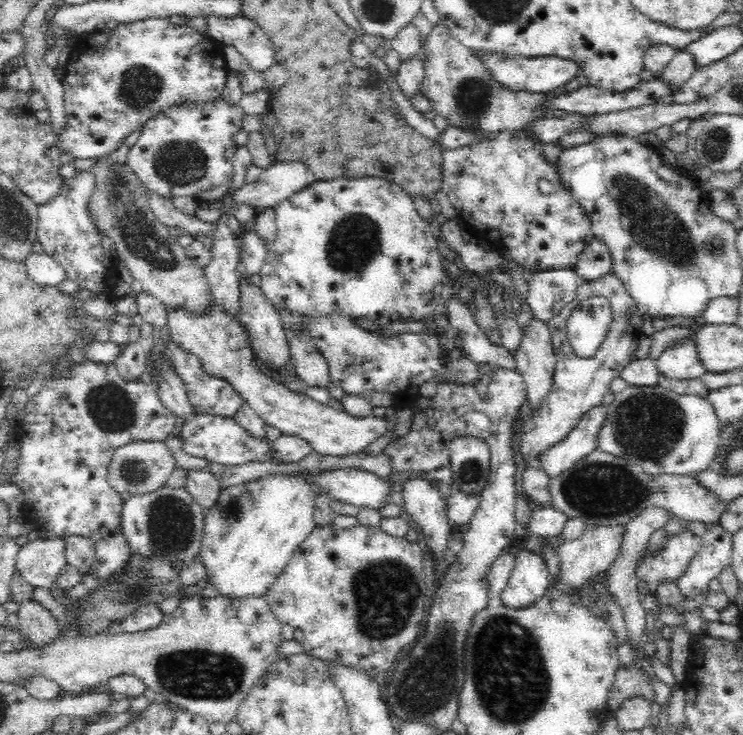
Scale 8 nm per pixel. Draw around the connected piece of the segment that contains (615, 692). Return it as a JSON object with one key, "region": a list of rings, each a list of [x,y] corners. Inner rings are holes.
{"region":[[[632,664],[617,670],[609,693],[608,707],[611,717],[626,699],[644,697],[653,704],[656,697],[649,677],[640,673]]]}

